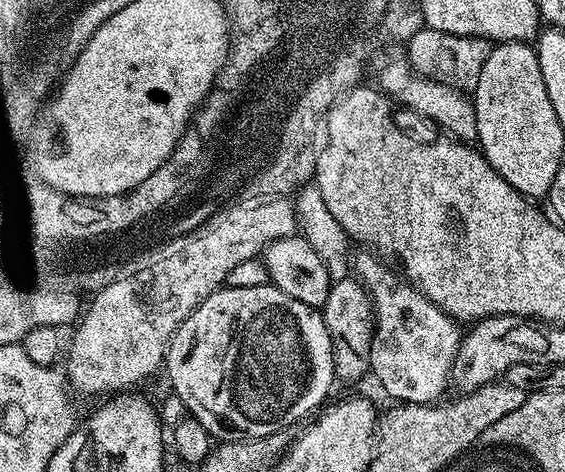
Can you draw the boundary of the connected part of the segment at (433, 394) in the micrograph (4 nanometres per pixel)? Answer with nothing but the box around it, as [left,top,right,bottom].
[353,249,463,404]

